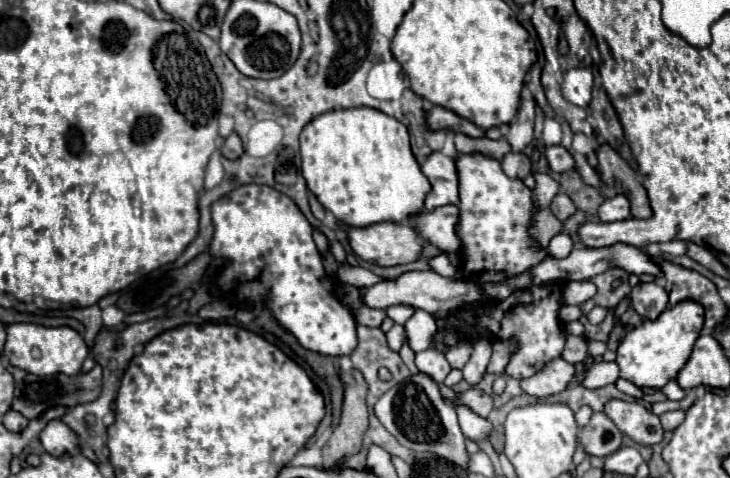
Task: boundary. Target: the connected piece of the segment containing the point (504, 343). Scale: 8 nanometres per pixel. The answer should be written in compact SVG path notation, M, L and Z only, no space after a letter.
M512 338L494 342L494 354L492 354L488 372L492 372L492 374L502 374L504 368L508 366L512 354L516 352L516 348L518 348L518 346L516 346L516 340L512 340Z

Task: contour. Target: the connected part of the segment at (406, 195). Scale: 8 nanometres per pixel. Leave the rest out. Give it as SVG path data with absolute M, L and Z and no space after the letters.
M348 108L320 114L302 130L300 154L302 176L306 178L308 190L342 224L352 228L364 228L378 222L406 222L424 210L424 200L432 190L410 150L408 128L400 120L374 108Z

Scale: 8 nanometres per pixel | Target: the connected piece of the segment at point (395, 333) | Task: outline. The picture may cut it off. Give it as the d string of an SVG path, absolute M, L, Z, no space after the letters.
M394 324L392 326L392 330L386 334L388 336L388 344L392 346L392 350L400 350L400 346L402 346L402 328L404 326L400 326L400 324Z

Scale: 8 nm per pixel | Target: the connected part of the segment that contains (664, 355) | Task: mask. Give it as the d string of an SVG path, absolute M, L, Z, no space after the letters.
M680 302L680 306L664 310L656 322L644 320L636 330L628 332L618 346L616 364L620 376L638 388L662 388L668 380L676 378L676 370L684 366L692 352L692 342L700 336L704 324L704 308L698 302Z

